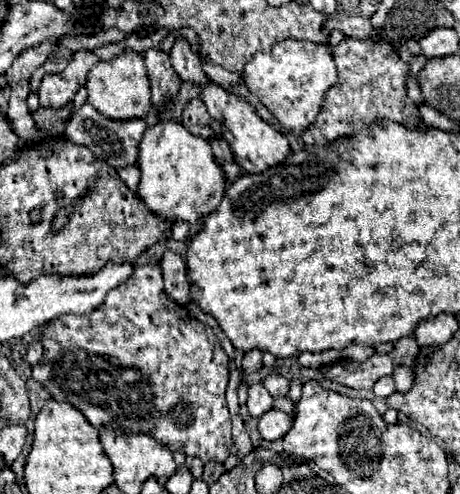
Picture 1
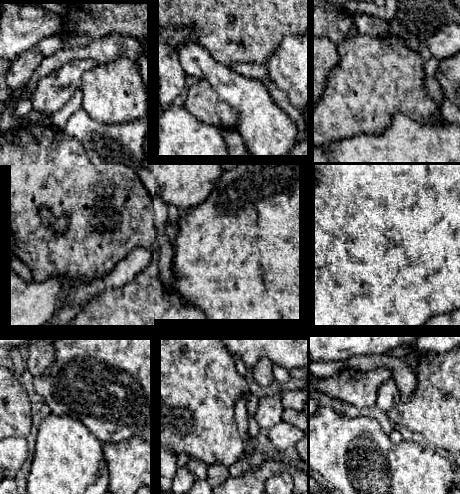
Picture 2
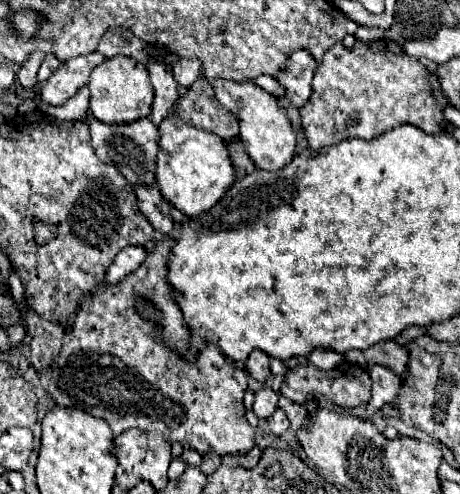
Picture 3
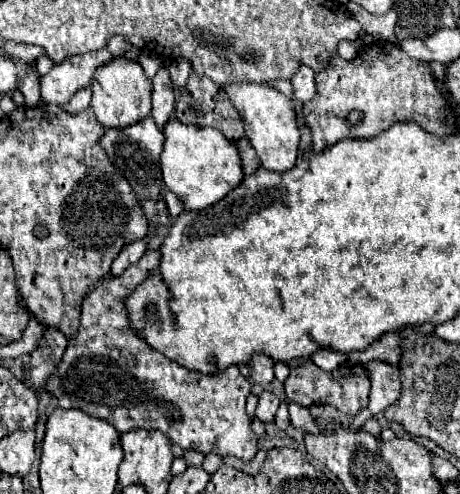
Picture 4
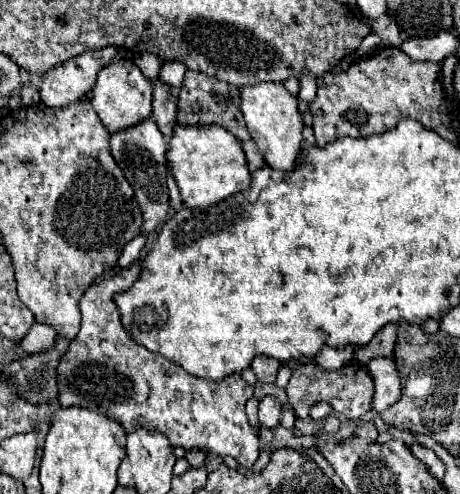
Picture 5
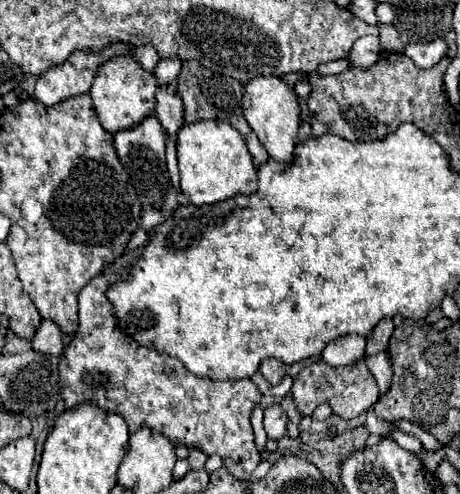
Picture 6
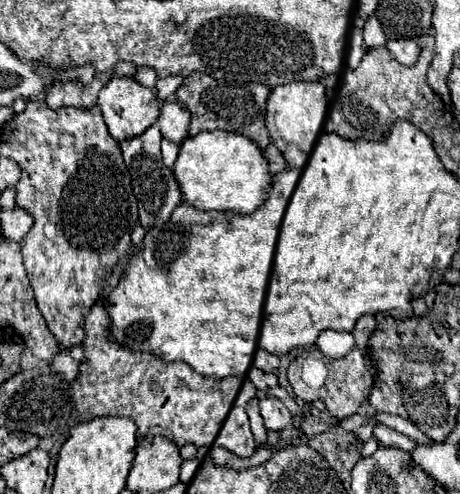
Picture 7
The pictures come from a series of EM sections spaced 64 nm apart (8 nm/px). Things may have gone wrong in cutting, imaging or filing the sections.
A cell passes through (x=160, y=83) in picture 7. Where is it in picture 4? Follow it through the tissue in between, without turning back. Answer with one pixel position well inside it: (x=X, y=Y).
(x=180, y=71)

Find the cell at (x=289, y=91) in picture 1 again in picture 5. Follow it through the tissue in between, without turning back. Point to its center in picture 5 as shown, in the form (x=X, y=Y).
(x=308, y=84)

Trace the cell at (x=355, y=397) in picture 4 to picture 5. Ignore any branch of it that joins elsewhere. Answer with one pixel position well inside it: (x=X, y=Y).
(x=350, y=391)

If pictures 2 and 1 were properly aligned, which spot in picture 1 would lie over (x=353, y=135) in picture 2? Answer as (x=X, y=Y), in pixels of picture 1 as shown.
(x=346, y=139)

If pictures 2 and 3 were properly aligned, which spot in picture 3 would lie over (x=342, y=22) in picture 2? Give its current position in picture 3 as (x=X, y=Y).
(x=335, y=25)

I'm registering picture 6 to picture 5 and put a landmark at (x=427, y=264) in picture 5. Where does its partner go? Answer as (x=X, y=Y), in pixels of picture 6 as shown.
(x=424, y=265)

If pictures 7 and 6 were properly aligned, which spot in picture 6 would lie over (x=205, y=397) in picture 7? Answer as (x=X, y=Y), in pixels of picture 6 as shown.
(x=198, y=397)

